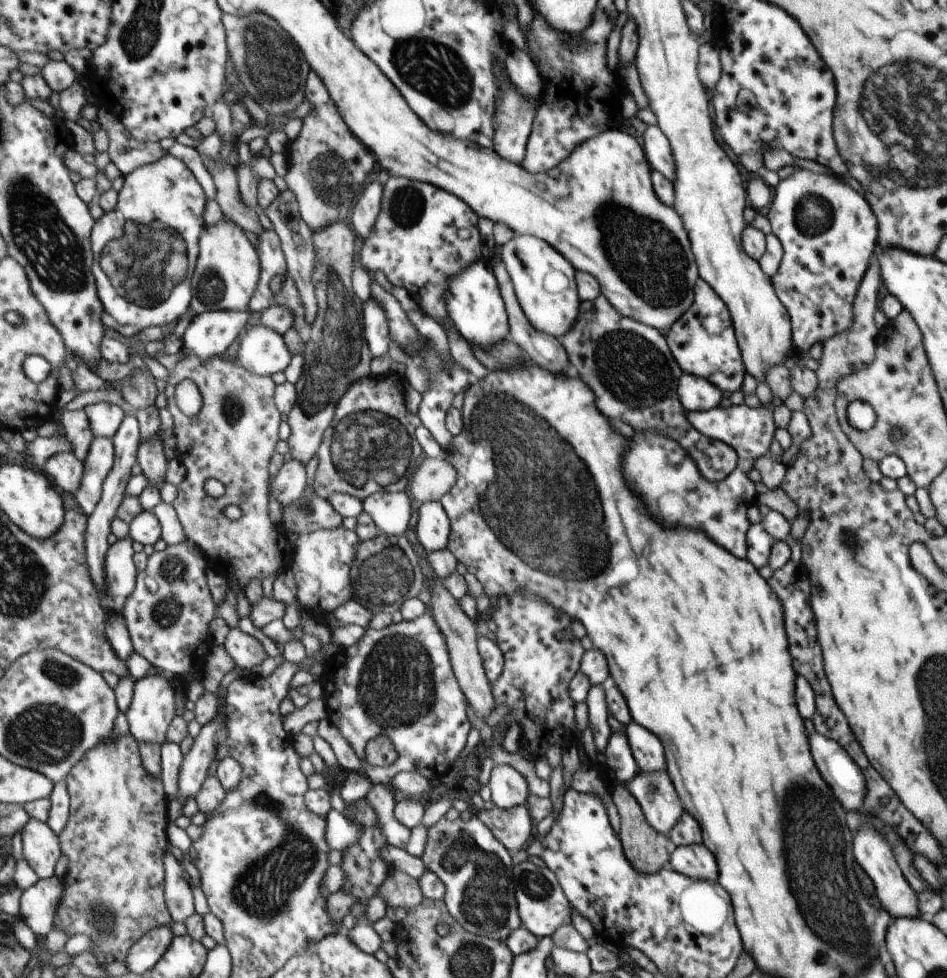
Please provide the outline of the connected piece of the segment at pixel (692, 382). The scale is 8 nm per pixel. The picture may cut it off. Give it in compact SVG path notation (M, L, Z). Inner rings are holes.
M683 374L679 382L679 400L690 411L705 411L718 407L722 390L706 378Z

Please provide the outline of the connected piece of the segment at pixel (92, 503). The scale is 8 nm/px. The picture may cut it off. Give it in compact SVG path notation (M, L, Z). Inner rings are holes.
M104 436L93 437L92 454L86 460L84 484L75 494L80 507L89 516L92 516L102 500L107 478L112 472L116 459L117 450L115 438Z

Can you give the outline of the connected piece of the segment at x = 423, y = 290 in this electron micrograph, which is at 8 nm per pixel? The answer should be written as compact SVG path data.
M390 176L388 182L384 184L382 196L382 208L374 230L370 232L370 236L363 240L363 246L360 250L360 260L363 267L372 275L378 270L382 270L388 281L394 286L400 286L408 291L408 294L417 303L419 310L422 310L436 322L440 322L442 326L448 322L452 327L452 320L448 318L448 306L444 302L444 298L448 298L452 288L452 276L458 276L460 270L468 270L468 266L472 266L472 262L483 259L480 254L480 238L478 238L478 230L476 230L476 220L478 216L474 214L474 210L466 204L462 204L460 198L430 186L430 184L422 184L422 182L412 182L408 178L394 178Z

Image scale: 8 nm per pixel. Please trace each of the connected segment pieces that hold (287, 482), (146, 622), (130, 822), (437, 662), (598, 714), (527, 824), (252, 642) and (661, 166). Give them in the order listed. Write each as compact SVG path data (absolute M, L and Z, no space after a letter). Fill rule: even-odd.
M293 458L285 462L272 480L271 494L284 507L292 506L306 494L308 484L309 468L304 462L300 462L300 459Z
M191 539L178 546L155 552L148 570L139 571L136 592L130 596L124 615L137 652L144 654L155 667L188 680L189 699L200 702L206 694L202 674L208 654L215 646L210 632L212 620L219 616L219 606L208 586L207 553Z
M133 735L122 736L116 738L113 736L106 742L100 742L94 750L91 750L78 765L72 769L71 776L66 780L72 798L70 822L68 828L61 834L63 843L63 855L70 858L70 870L63 879L66 886L66 894L64 900L58 908L58 918L56 918L56 931L60 931L64 936L74 936L77 934L86 934L97 943L99 950L97 953L102 953L104 957L112 956L114 960L127 961L132 948L137 942L140 942L148 933L159 929L162 926L172 924L174 917L171 912L171 907L167 902L167 856L166 848L168 848L168 802L166 802L166 792L168 792L165 782L161 778L154 778L148 768L144 766L143 754L141 752L141 743Z
M427 611L420 618L414 620L402 620L399 623L392 623L391 625L382 628L380 630L374 628L367 628L366 634L347 649L343 648L334 658L330 658L325 662L326 668L324 668L324 674L320 678L320 682L324 684L324 690L326 690L325 698L328 700L328 712L330 712L329 719L332 722L336 722L336 726L340 726L342 734L348 736L348 744L352 746L352 750L356 752L358 758L364 760L365 758L365 745L376 738L376 736L388 736L390 742L394 744L396 752L398 752L398 759L394 760L394 763L388 767L379 767L377 765L368 764L364 762L365 766L362 766L365 776L370 778L372 785L375 784L388 784L394 778L395 774L402 771L418 772L422 774L429 781L440 781L450 779L448 772L454 768L454 762L458 760L458 754L464 750L466 746L466 736L470 732L470 722L468 722L468 716L466 716L466 699L467 696L463 692L463 688L459 684L457 675L455 674L454 668L450 668L450 650L447 646L446 636L442 636L442 631L439 625L435 622L435 619Z
M602 684L591 686L587 699L588 716L590 716L590 732L594 734L594 744L597 752L605 752L611 730L608 725L609 710L606 702L606 690Z
M526 804L508 810L482 809L475 811L475 816L491 828L508 850L520 850L530 842L533 822Z
M240 627L233 628L229 632L224 645L244 670L252 670L254 666L262 664L270 657L266 653L264 644Z
M648 126L644 130L642 140L644 140L644 150L653 170L664 174L668 180L672 180L674 164L672 164L672 152L670 152L668 138L662 134L662 130L658 126Z

